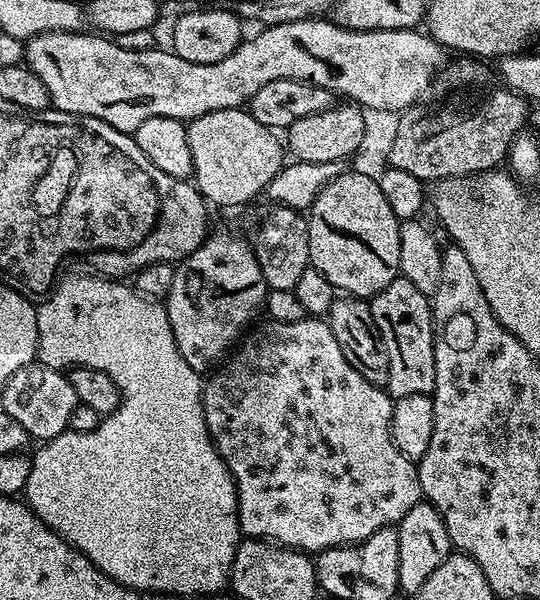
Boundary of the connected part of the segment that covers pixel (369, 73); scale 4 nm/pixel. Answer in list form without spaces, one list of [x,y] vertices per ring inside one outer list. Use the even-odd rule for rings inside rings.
[[[315,18],[284,22],[258,31],[262,32],[256,33],[254,40],[243,39],[228,58],[211,64],[193,64],[172,50],[165,52],[161,46],[125,48],[105,35],[89,36],[86,30],[45,32],[25,41],[24,64],[32,69],[40,82],[44,82],[44,86],[48,86],[50,103],[57,111],[100,118],[108,122],[108,126],[132,134],[140,122],[148,122],[153,116],[189,122],[216,110],[249,105],[260,86],[268,86],[268,82],[280,78],[308,82],[313,88],[333,92],[335,97],[345,98],[366,110],[375,108],[378,112],[401,114],[413,109],[413,104],[417,105],[423,99],[421,96],[431,91],[440,69],[448,60],[447,53],[433,36],[412,28],[361,32],[342,28],[326,18]]]

